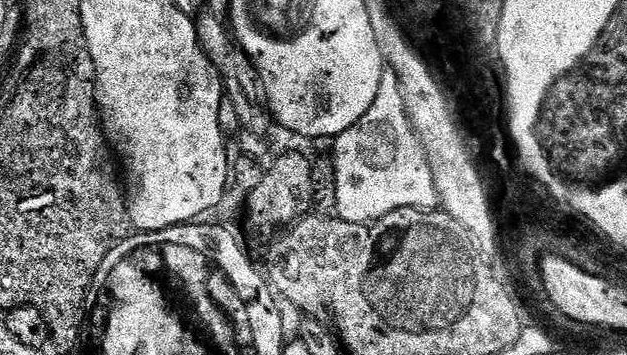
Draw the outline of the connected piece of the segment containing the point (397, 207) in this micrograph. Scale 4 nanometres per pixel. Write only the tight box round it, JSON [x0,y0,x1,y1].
[332,72,439,224]

